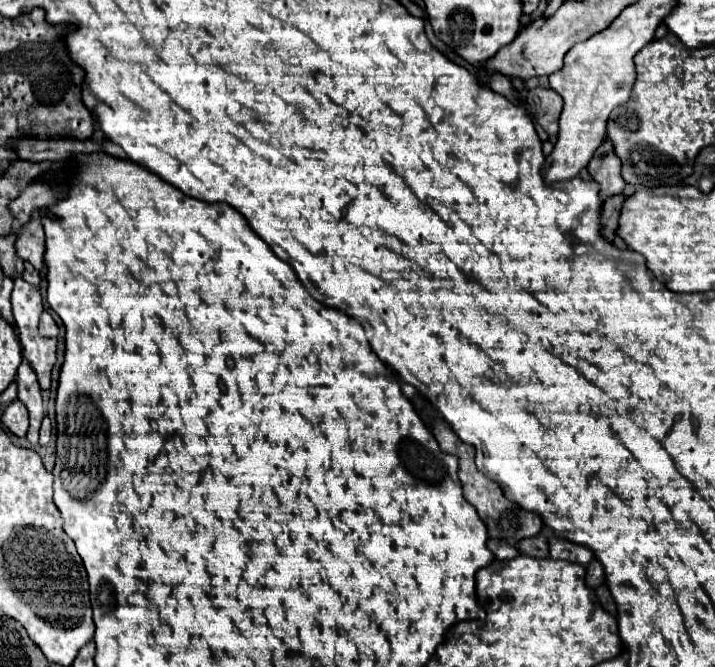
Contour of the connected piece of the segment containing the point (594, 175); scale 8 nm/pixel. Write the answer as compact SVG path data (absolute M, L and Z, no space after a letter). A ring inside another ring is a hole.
M609 141L601 143L587 171L591 179L599 183L599 197L603 201L621 193L625 187L625 181L621 181L621 161L617 161L617 155L613 153L613 145L609 145Z

